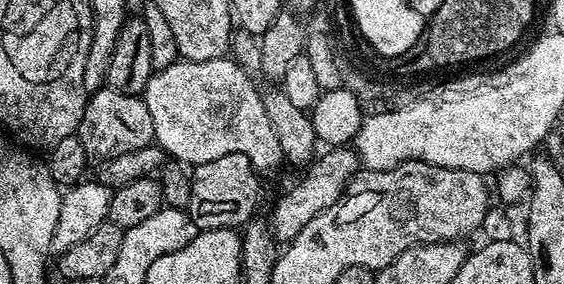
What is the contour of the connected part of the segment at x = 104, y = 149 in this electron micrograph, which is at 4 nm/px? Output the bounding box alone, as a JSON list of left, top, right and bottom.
[76,88,154,164]

